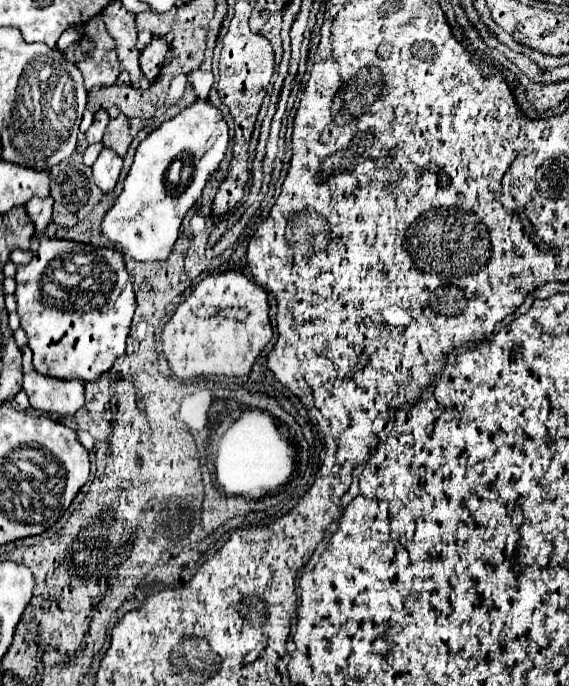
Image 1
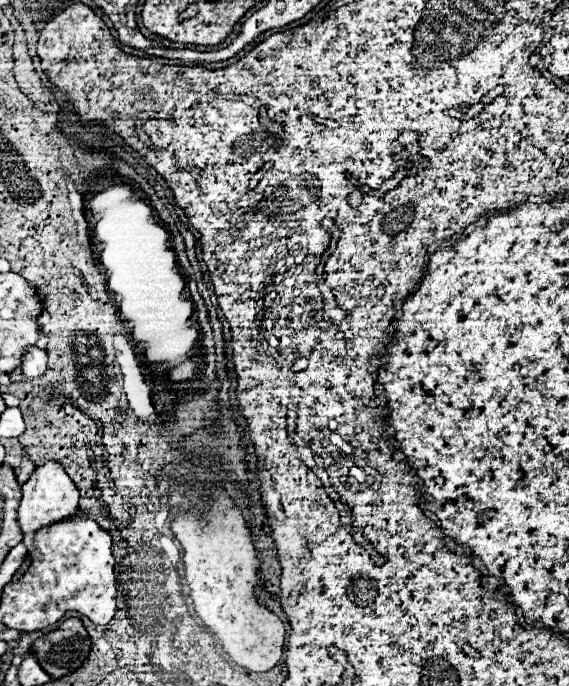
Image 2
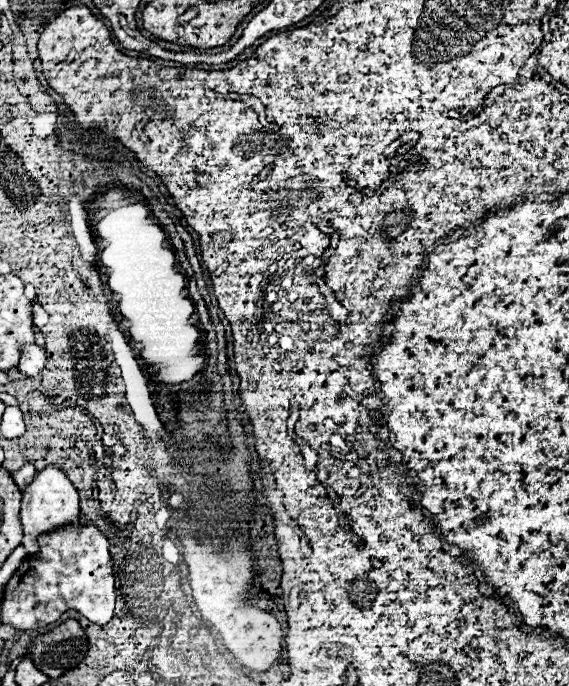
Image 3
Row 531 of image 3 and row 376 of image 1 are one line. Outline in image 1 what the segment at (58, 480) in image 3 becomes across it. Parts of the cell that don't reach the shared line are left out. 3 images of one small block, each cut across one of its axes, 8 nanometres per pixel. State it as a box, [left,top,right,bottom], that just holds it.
[22,346,84,416]

